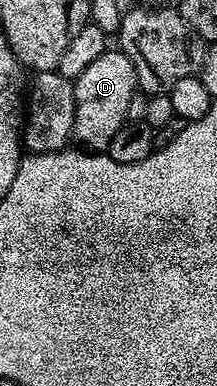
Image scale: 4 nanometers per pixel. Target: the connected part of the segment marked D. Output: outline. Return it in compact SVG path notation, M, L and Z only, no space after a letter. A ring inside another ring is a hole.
M108 49L80 77L73 80L76 113L74 114L75 140L79 139L83 148L94 153L102 153L109 148L112 137L116 137L116 129L126 122L128 100L139 90L136 69L132 69L132 61L123 51Z

